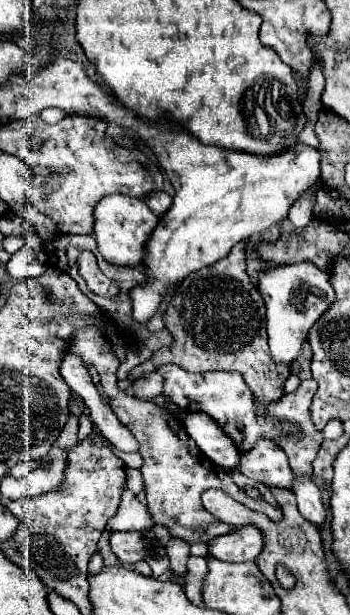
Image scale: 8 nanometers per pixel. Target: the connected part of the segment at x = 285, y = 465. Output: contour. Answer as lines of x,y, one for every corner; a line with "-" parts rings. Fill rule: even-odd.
267,437
259,439
249,453
241,455
237,469
253,481
287,489
295,477
283,449

